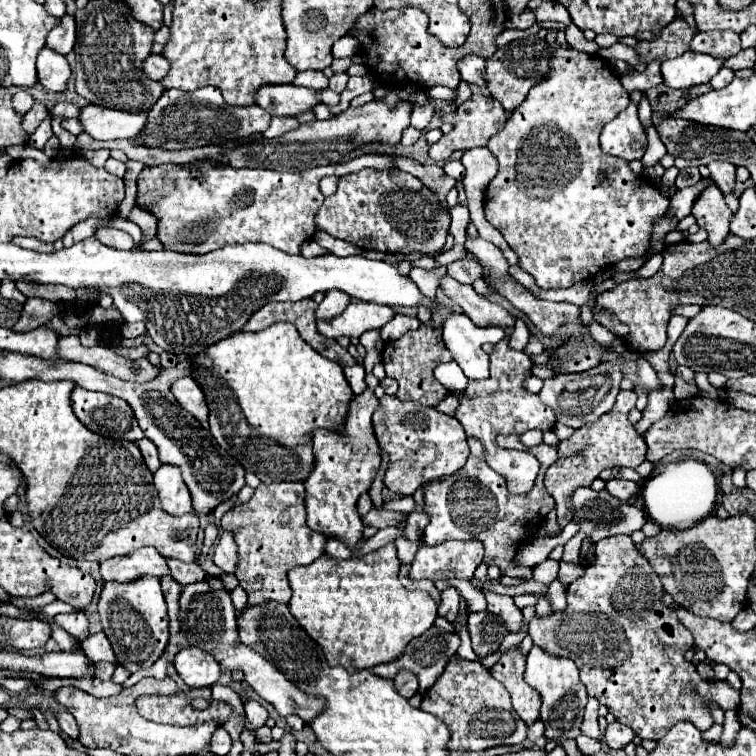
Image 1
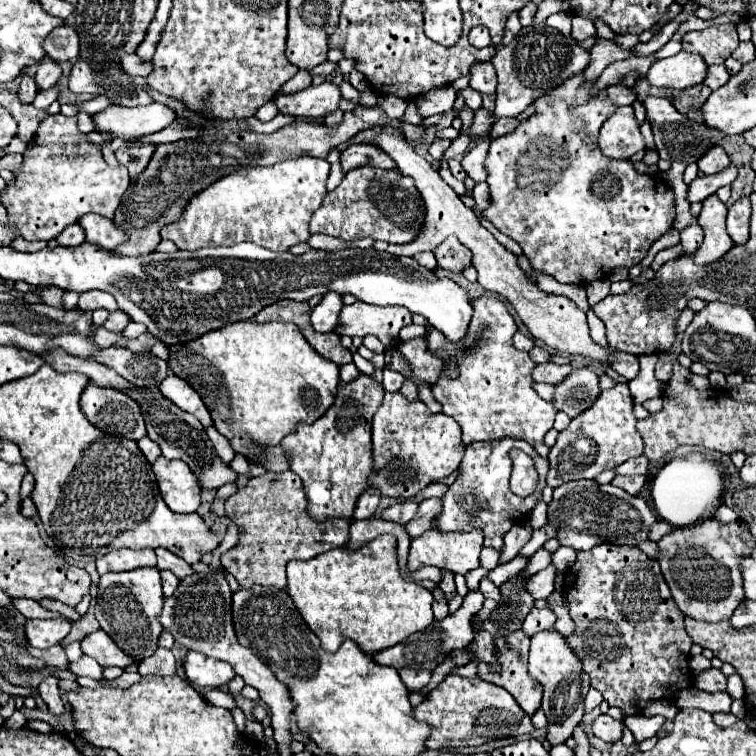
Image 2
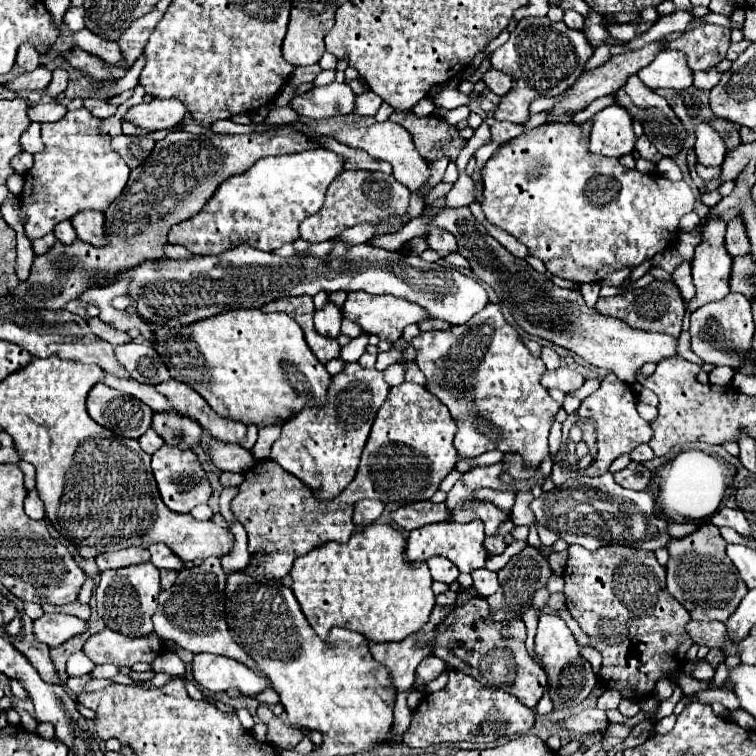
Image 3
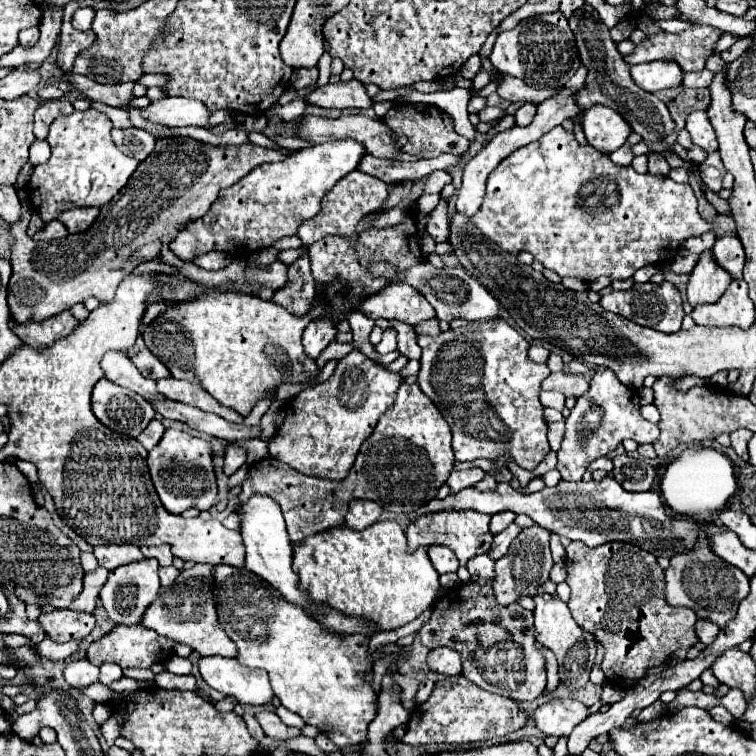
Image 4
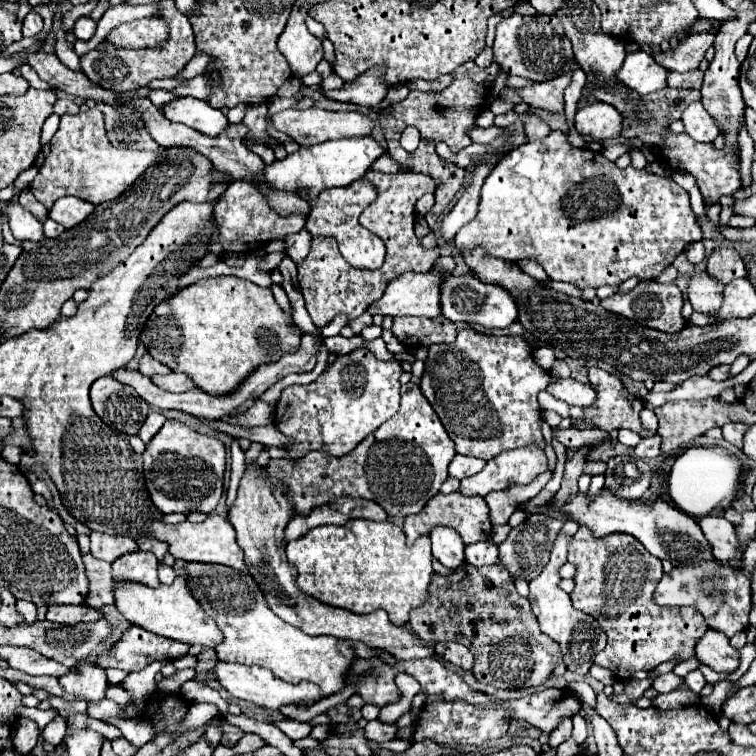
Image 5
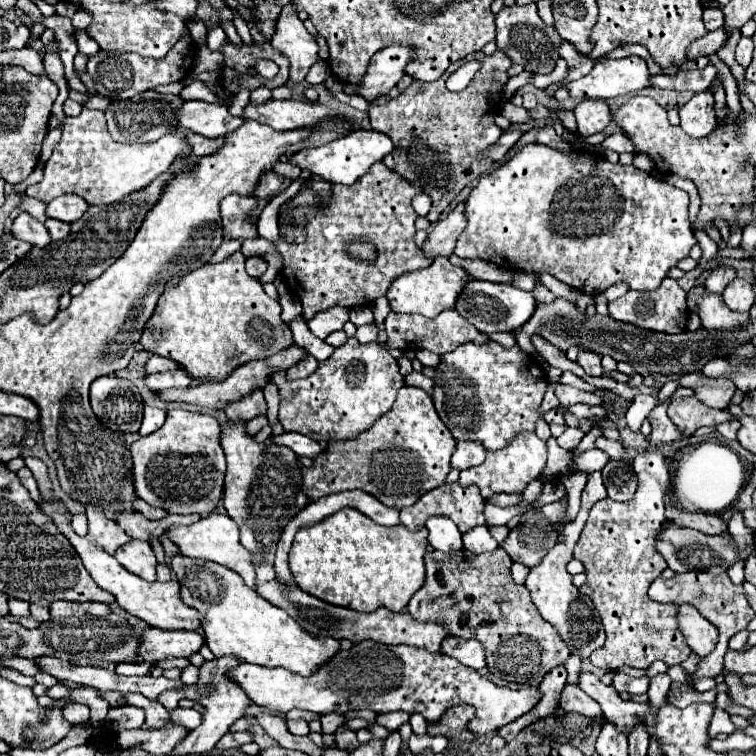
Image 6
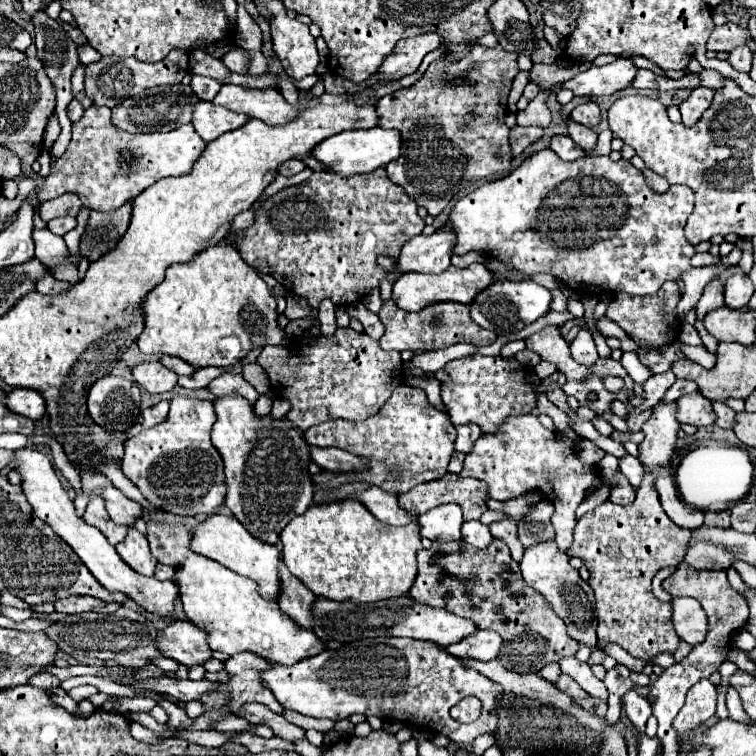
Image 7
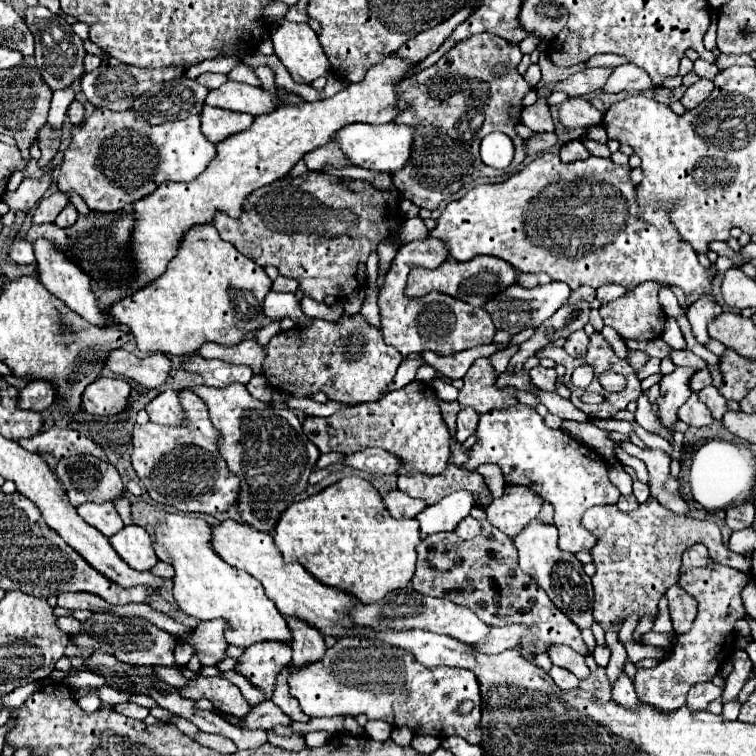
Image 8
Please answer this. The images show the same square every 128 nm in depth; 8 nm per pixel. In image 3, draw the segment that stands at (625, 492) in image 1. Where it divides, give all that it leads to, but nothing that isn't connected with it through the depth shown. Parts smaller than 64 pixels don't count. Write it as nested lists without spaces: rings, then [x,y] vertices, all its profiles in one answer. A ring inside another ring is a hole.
[[[630,462],[624,470],[614,474],[614,480],[630,490],[646,490],[646,486],[650,482],[650,470],[644,464]]]

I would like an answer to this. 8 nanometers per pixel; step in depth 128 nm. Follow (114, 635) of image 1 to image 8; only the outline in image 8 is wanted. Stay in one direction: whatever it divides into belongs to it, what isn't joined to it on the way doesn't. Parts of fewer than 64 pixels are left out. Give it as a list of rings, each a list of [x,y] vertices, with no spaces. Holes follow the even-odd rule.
[[[126,526],[116,536],[110,538],[112,548],[118,552],[118,556],[134,570],[146,572],[152,570],[158,562],[152,540],[148,532],[140,526]]]

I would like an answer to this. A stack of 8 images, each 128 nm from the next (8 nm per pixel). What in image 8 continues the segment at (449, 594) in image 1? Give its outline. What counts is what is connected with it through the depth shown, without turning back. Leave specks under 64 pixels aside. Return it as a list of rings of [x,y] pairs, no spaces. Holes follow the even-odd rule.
[[[452,492],[444,500],[434,506],[424,508],[416,516],[420,522],[422,534],[436,534],[436,532],[454,532],[456,524],[464,520],[474,506],[474,494],[470,492]]]

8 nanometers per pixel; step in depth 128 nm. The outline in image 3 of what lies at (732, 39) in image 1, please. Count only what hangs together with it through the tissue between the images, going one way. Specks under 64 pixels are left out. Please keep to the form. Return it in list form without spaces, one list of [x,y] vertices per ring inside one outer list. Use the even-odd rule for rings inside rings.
[[[704,24],[698,26],[678,40],[668,44],[668,50],[680,50],[688,56],[688,66],[696,70],[706,70],[712,66],[718,66],[728,52],[730,46],[730,32],[728,26],[714,26]]]

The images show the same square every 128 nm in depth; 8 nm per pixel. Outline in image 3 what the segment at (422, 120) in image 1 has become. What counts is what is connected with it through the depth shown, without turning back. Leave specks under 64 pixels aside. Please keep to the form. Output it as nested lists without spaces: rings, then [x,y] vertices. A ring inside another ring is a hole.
[[[442,88],[436,96],[432,96],[434,104],[436,104],[438,108],[446,108],[446,110],[452,110],[452,108],[458,108],[458,106],[462,106],[462,104],[468,104],[468,102],[474,100],[474,98],[478,98],[478,96],[476,96],[476,94],[464,96],[464,94],[460,94],[458,90],[454,90],[454,88]]]

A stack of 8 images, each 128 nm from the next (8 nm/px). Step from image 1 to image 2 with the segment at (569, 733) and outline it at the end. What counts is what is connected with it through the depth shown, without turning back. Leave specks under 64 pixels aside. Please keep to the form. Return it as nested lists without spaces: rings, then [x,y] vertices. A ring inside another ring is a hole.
[[[544,630],[532,638],[528,674],[544,688],[542,710],[548,718],[548,742],[552,746],[566,742],[584,716],[584,698],[590,688],[590,678],[582,672],[582,662],[568,648],[562,634],[558,634],[556,630]]]

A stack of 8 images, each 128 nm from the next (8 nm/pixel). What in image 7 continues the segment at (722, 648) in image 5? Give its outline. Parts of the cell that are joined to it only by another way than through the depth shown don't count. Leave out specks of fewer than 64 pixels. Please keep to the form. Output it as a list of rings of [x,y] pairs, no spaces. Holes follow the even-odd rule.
[[[672,598],[672,606],[672,622],[676,634],[692,646],[702,644],[708,632],[708,620],[702,606],[694,598]]]

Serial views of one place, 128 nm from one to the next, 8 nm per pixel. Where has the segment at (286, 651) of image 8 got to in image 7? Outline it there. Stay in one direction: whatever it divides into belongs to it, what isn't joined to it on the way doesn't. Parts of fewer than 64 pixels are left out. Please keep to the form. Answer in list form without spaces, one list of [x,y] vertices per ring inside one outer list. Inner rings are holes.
[[[240,652],[236,656],[230,656],[226,662],[224,662],[224,672],[228,672],[230,680],[228,682],[220,682],[220,692],[210,692],[208,696],[200,696],[200,702],[204,706],[204,712],[210,712],[210,710],[218,710],[220,714],[228,716],[228,714],[234,714],[234,716],[240,716],[240,708],[244,704],[250,704],[250,702],[258,702],[258,704],[264,704],[268,706],[272,712],[276,714],[284,714],[284,708],[278,700],[274,700],[272,692],[266,690],[260,682],[260,672],[270,668],[272,664],[264,662],[260,656],[252,654],[252,652]]]

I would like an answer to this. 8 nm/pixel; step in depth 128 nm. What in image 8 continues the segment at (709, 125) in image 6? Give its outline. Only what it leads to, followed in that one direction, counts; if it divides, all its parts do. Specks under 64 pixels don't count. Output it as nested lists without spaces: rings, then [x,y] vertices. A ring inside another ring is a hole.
[[[700,78],[696,84],[692,84],[688,90],[686,90],[686,94],[682,96],[682,104],[684,104],[684,108],[686,110],[692,110],[692,108],[696,108],[700,102],[704,102],[708,96],[710,96],[710,92],[714,90],[714,84],[710,82],[710,80],[706,80],[706,78]]]

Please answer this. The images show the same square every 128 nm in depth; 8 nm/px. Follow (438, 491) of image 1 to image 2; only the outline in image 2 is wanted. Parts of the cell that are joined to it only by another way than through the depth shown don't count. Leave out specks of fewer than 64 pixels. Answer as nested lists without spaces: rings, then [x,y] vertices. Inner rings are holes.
[[[496,440],[496,444],[470,444],[466,446],[466,456],[460,464],[458,470],[458,478],[452,486],[448,486],[446,494],[442,496],[442,512],[436,518],[436,528],[440,532],[468,532],[474,528],[480,528],[484,532],[484,546],[494,548],[494,550],[502,550],[504,546],[504,534],[520,522],[528,520],[528,512],[534,510],[534,506],[542,500],[542,490],[546,486],[546,474],[548,474],[548,460],[542,458],[530,444],[524,444],[524,440]],[[512,448],[518,448],[522,452],[526,452],[528,456],[534,458],[536,462],[536,470],[540,474],[540,482],[538,488],[532,496],[528,498],[520,498],[516,494],[510,492],[508,480],[510,480],[510,470],[512,470],[512,460],[508,456],[508,452]],[[466,494],[476,494],[480,498],[484,498],[486,506],[474,506],[474,508],[466,508],[462,504]]]

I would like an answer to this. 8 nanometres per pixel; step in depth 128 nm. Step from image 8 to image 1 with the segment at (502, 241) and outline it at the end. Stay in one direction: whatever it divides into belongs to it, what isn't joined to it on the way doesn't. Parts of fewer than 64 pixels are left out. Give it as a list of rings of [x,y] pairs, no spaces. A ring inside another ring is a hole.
[[[552,28],[546,34],[548,48],[552,48],[552,68],[548,68],[548,76],[528,92],[524,104],[520,104],[520,108],[516,108],[516,112],[506,120],[504,130],[488,142],[490,152],[500,162],[500,168],[488,184],[484,198],[486,220],[516,252],[518,266],[544,290],[570,288],[580,280],[594,278],[600,270],[610,268],[624,258],[644,256],[654,218],[664,216],[670,204],[670,200],[664,198],[650,182],[636,176],[628,162],[600,150],[598,136],[602,128],[628,106],[630,96],[606,60],[596,58],[596,54],[590,56],[586,52],[562,48],[556,42],[556,32],[558,30]],[[528,186],[548,190],[552,196],[528,194]]]

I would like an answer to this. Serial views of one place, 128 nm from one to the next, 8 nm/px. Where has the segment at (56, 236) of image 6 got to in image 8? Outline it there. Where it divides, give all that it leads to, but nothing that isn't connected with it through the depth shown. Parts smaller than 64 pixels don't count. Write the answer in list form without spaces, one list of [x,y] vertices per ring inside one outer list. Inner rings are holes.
[[[68,204],[68,206],[64,208],[64,212],[58,214],[58,218],[54,220],[54,224],[56,224],[56,226],[62,226],[62,228],[70,228],[70,226],[76,222],[76,218],[78,218],[76,208],[74,208],[72,204]]]

